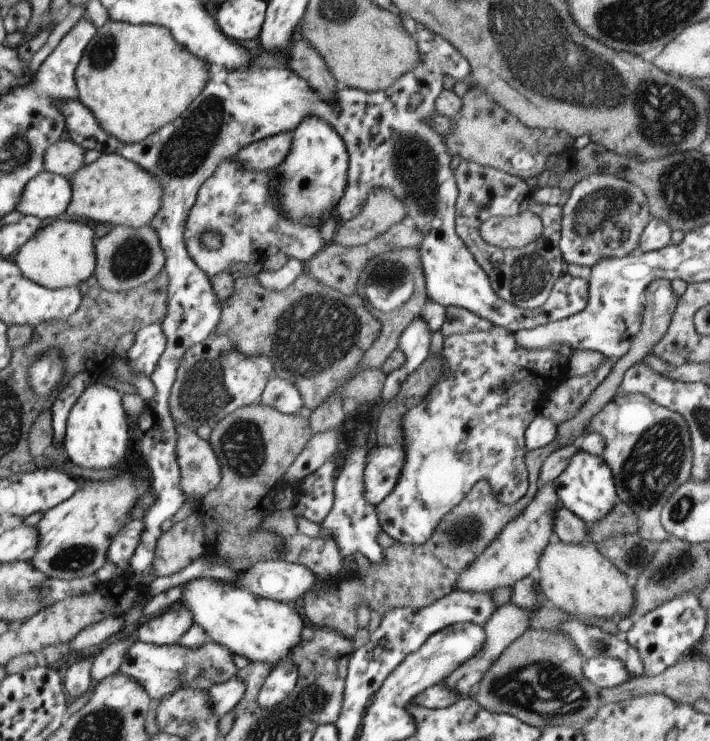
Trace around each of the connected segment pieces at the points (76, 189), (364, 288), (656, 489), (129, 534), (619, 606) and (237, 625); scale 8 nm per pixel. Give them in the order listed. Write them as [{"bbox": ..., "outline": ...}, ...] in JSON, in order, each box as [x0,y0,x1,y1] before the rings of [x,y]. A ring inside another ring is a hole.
[{"bbox":[66,153,164,228],"outline":[[[118,153],[104,154],[96,162],[84,165],[70,179],[72,198],[66,214],[72,218],[84,218],[93,223],[127,226],[130,228],[149,225],[163,206],[164,188],[152,172],[120,156]]]},{"bbox":[356,248,429,370],"outline":[[[405,248],[374,256],[362,270],[356,294],[381,322],[383,333],[372,343],[358,362],[360,370],[384,368],[384,362],[397,349],[404,329],[418,318],[429,300],[418,249]]]},{"bbox":[584,389,693,543],"outline":[[[618,389],[584,432],[604,437],[602,457],[614,476],[618,501],[630,507],[638,518],[639,535],[655,543],[668,540],[670,535],[661,521],[662,508],[676,488],[691,478],[693,467],[691,434],[684,417],[640,392],[622,394]]]},{"bbox":[107,519,144,571],"outline":[[[130,519],[130,522],[120,530],[119,535],[112,540],[111,547],[108,548],[107,560],[128,571],[130,559],[140,542],[142,530],[144,530],[142,520]]]},{"bbox":[535,541,638,623],"outline":[[[589,541],[578,544],[549,542],[540,556],[535,575],[549,605],[570,615],[618,623],[621,618],[636,614],[638,596],[633,584]]]},{"bbox":[181,579,304,710],"outline":[[[192,579],[182,590],[181,603],[190,610],[193,622],[202,626],[209,640],[228,648],[232,653],[246,656],[252,662],[270,664],[270,674],[258,695],[264,710],[278,706],[296,692],[298,667],[292,660],[292,648],[302,642],[304,622],[291,604],[256,596],[248,590],[236,588],[226,581]]]}]

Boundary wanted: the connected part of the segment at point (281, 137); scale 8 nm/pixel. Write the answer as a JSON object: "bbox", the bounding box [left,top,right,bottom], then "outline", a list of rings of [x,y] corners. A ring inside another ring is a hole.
{"bbox":[234,132,293,172],"outline":[[[282,132],[272,138],[253,142],[244,147],[234,160],[240,162],[244,166],[244,170],[252,170],[252,172],[266,172],[268,169],[276,169],[276,166],[290,152],[292,136],[293,133]]]}

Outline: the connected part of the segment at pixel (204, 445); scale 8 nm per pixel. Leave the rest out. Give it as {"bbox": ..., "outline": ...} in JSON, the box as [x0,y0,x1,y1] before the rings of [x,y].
{"bbox":[174,419,223,500],"outline":[[[174,419],[178,432],[176,454],[182,469],[182,487],[186,497],[202,500],[215,490],[223,480],[223,466],[209,441],[200,438],[192,430]]]}

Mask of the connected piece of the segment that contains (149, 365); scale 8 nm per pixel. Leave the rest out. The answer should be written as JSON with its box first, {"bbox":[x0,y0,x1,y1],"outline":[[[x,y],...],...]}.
{"bbox":[126,323,166,377],"outline":[[[150,323],[135,332],[134,343],[126,357],[128,364],[132,366],[132,372],[150,377],[165,350],[166,342],[161,323]]]}

